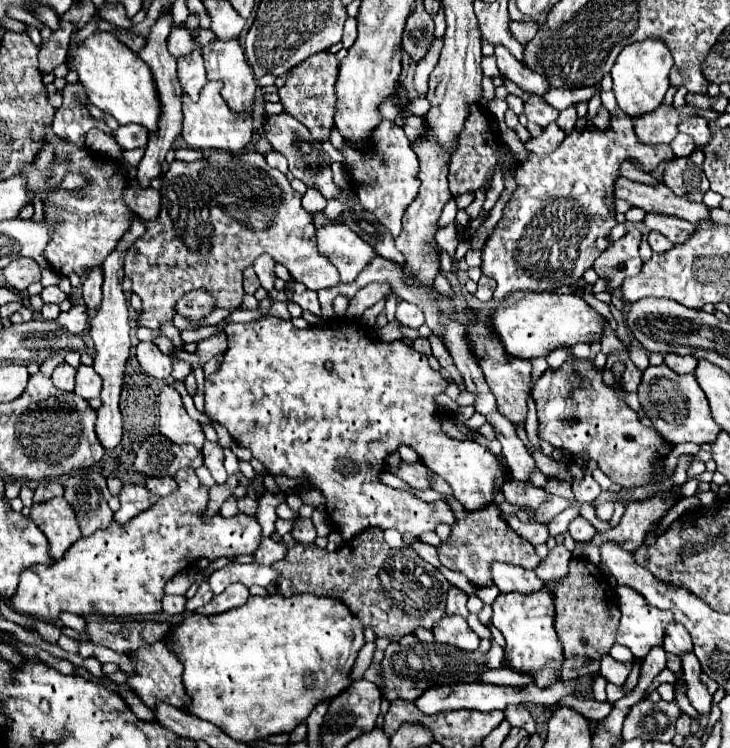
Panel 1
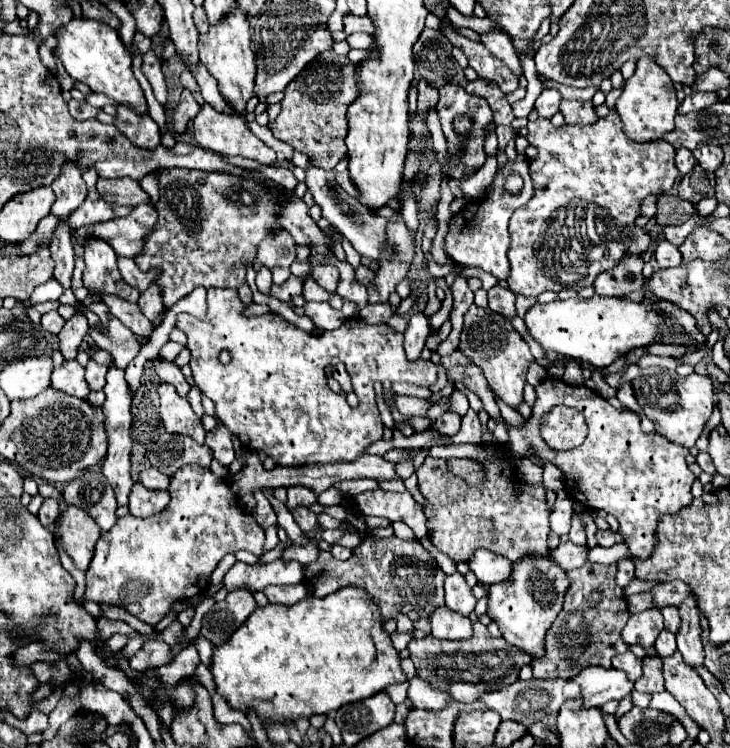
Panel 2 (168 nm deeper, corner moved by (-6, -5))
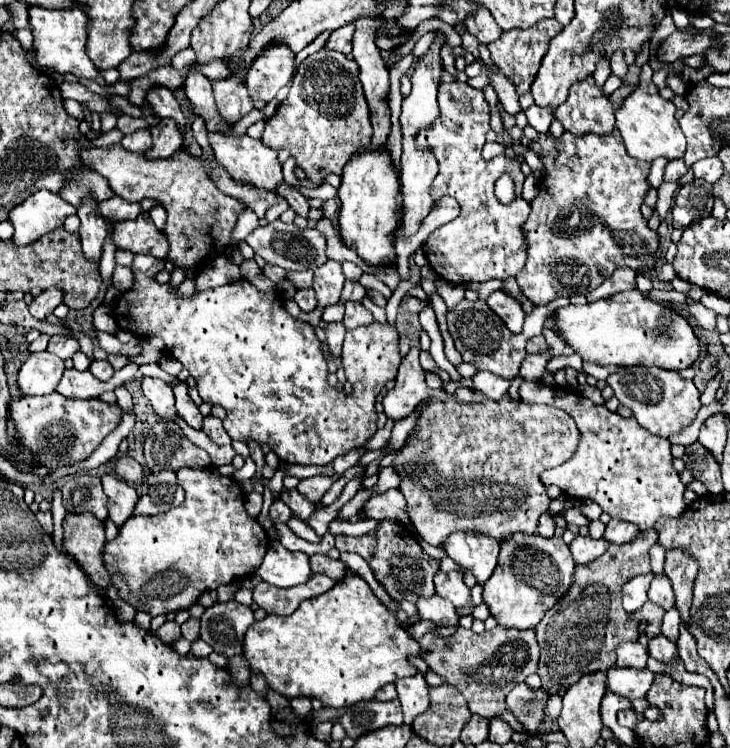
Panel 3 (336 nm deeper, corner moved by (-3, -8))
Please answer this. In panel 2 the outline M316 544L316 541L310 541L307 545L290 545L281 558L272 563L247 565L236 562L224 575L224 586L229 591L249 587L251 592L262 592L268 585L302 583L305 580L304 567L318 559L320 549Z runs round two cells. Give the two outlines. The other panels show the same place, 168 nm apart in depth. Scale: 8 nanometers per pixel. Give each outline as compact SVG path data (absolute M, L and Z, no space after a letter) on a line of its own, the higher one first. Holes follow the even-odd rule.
M310 541L307 545L290 545L283 552L281 558L287 561L298 561L306 566L318 559L320 549L316 541Z
M285 558L254 565L236 562L224 575L223 583L229 591L249 587L251 592L262 592L268 585L302 583L305 580L304 567L298 561L287 561Z

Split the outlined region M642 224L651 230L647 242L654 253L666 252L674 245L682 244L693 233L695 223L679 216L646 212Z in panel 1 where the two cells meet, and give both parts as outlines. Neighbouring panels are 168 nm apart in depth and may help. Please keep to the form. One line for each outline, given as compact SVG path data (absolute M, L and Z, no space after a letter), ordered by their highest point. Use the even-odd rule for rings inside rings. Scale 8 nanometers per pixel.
M646 212L642 224L651 231L657 231L666 236L674 245L682 244L693 233L695 223L683 220L679 216Z
M650 231L647 242L652 247L651 249L654 250L654 253L666 252L674 246L674 243L669 242L664 234L657 231Z

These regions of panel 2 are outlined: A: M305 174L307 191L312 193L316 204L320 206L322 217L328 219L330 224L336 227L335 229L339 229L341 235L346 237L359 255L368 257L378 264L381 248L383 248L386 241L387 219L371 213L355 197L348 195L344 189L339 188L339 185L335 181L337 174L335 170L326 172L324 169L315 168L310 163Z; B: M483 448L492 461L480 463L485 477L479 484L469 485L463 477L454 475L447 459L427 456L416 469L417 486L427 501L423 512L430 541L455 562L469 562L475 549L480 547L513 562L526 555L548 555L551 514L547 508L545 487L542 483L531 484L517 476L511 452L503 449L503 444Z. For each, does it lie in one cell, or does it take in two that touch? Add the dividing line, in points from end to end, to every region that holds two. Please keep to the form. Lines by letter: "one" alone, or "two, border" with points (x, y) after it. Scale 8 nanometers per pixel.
A: one
B: one

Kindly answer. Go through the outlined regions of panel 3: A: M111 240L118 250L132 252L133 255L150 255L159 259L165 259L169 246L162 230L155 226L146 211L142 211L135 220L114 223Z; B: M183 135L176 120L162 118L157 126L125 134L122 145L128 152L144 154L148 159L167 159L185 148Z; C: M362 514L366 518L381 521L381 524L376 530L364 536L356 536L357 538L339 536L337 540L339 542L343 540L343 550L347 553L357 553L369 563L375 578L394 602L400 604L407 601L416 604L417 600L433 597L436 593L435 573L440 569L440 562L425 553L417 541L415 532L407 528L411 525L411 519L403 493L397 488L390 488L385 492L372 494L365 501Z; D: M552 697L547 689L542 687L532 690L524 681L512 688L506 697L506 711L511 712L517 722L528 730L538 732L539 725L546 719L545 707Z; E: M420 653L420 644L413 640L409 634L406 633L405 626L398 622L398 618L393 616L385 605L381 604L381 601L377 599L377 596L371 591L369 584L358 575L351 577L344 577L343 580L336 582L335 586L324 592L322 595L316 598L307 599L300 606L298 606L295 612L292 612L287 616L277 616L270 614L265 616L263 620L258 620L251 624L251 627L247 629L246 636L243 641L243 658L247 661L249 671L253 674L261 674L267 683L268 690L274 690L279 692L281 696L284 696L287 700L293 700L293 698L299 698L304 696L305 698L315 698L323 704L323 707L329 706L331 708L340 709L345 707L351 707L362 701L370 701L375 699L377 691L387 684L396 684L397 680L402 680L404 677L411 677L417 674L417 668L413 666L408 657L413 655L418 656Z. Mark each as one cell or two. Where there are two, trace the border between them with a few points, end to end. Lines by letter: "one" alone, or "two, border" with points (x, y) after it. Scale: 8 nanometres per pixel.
A: one
B: two, border (150, 129), (151, 146), (145, 155)
C: two, border (381, 521), (383, 519), (390, 519), (402, 523), (406, 527)
D: one
E: one

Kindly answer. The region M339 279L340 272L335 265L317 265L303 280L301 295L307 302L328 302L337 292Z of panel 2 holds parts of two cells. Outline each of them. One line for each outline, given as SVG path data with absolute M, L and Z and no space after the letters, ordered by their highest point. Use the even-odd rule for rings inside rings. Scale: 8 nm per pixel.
M321 264L311 269L311 277L317 285L326 292L336 293L340 279L340 272L335 265Z
M308 274L303 280L301 295L307 302L328 302L333 297L333 293L326 292L325 289L316 284L311 274Z

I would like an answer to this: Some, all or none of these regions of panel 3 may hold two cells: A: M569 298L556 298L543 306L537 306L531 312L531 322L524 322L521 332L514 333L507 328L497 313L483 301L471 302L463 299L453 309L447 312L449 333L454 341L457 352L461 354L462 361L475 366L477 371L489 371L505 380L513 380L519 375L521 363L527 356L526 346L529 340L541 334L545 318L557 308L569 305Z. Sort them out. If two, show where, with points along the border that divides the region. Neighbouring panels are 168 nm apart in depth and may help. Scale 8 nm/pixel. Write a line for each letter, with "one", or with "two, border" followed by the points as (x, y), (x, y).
A: one

